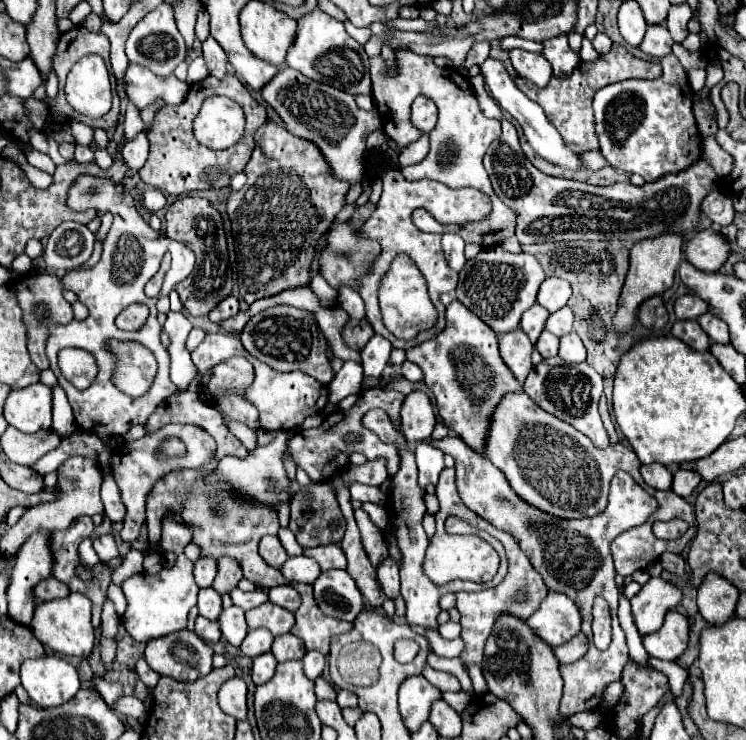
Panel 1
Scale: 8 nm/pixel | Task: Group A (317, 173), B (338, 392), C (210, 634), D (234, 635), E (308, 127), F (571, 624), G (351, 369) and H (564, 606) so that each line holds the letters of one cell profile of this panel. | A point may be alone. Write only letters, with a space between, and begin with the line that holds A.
A
B G
C
D
E
F H

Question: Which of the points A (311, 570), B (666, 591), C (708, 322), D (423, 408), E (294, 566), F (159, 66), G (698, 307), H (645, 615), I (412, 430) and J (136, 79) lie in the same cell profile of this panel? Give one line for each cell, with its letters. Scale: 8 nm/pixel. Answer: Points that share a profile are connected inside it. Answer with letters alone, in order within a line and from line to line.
A E
B H
C
D I
F
G
J

